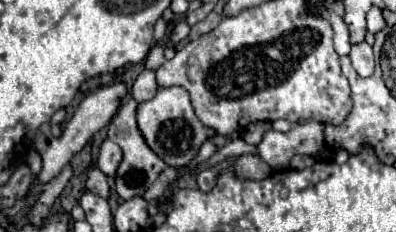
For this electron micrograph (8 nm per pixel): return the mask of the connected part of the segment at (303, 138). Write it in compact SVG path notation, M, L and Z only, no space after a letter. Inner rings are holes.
M298 122L290 132L268 130L256 146L256 154L272 168L288 168L294 154L314 154L324 148L324 126L320 122Z

